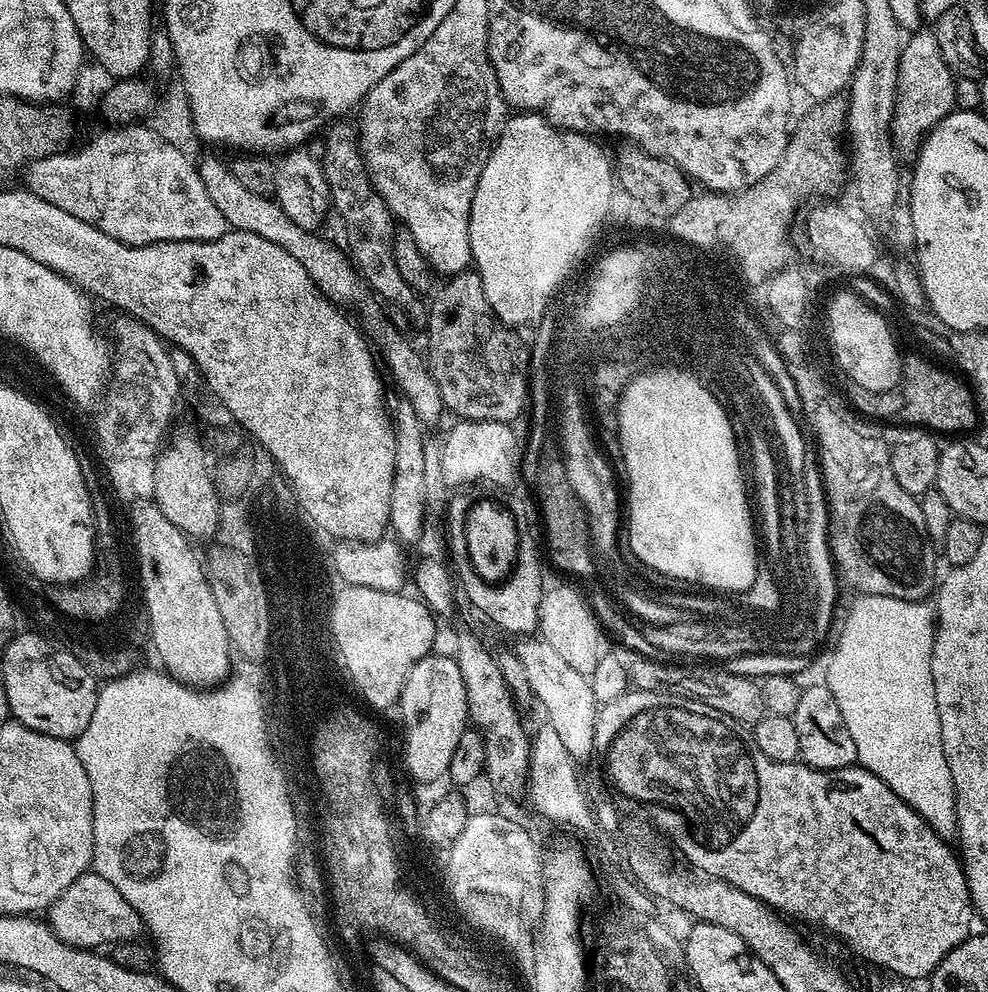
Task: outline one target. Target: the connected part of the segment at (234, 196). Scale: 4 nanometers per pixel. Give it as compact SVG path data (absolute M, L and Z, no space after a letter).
M206 156L199 160L197 169L210 200L221 211L233 231L258 234L260 238L282 247L291 256L294 254L294 244L298 240L298 235L302 233L301 227L291 222L273 197L246 190L246 187L234 176L231 167L214 156Z

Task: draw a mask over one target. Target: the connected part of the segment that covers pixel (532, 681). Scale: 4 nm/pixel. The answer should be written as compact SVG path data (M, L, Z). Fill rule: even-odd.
M524 638L519 641L516 652L520 655L520 664L524 667L524 676L528 679L528 688L540 699L544 712L548 715L547 723L558 730L566 750L570 750L577 762L584 762L597 751L594 742L598 701L592 693L589 677L583 676L574 666L569 666L543 638Z

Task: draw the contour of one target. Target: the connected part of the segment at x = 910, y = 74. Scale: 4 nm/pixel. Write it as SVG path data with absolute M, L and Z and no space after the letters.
M916 30L911 33L902 50L902 58L898 62L898 86L896 87L896 105L892 115L892 143L897 149L915 149L922 137L931 130L942 118L946 118L956 108L957 77L946 66L942 58L942 50L938 50L938 38L935 31Z

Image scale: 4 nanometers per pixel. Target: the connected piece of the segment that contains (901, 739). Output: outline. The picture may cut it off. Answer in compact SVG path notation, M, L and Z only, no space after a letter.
M863 594L855 598L857 600L848 608L848 617L839 625L844 630L844 640L840 640L836 660L831 660L832 676L824 672L823 683L832 680L830 694L834 694L838 710L842 710L842 722L846 722L850 738L854 738L859 767L882 778L882 782L886 782L886 786L890 786L890 790L910 805L943 840L951 841L956 836L956 791L942 750L942 726L938 722L938 702L934 698L928 608L902 598Z

